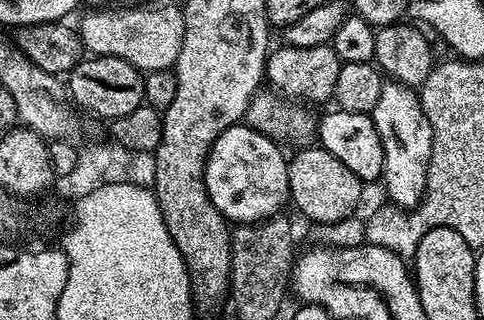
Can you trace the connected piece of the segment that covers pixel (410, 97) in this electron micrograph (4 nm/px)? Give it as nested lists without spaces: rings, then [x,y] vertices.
[[[385,82],[379,102],[371,113],[375,130],[383,142],[383,185],[398,209],[413,210],[425,198],[427,170],[433,157],[433,131],[427,114],[423,114],[421,97],[414,89],[396,82]]]

